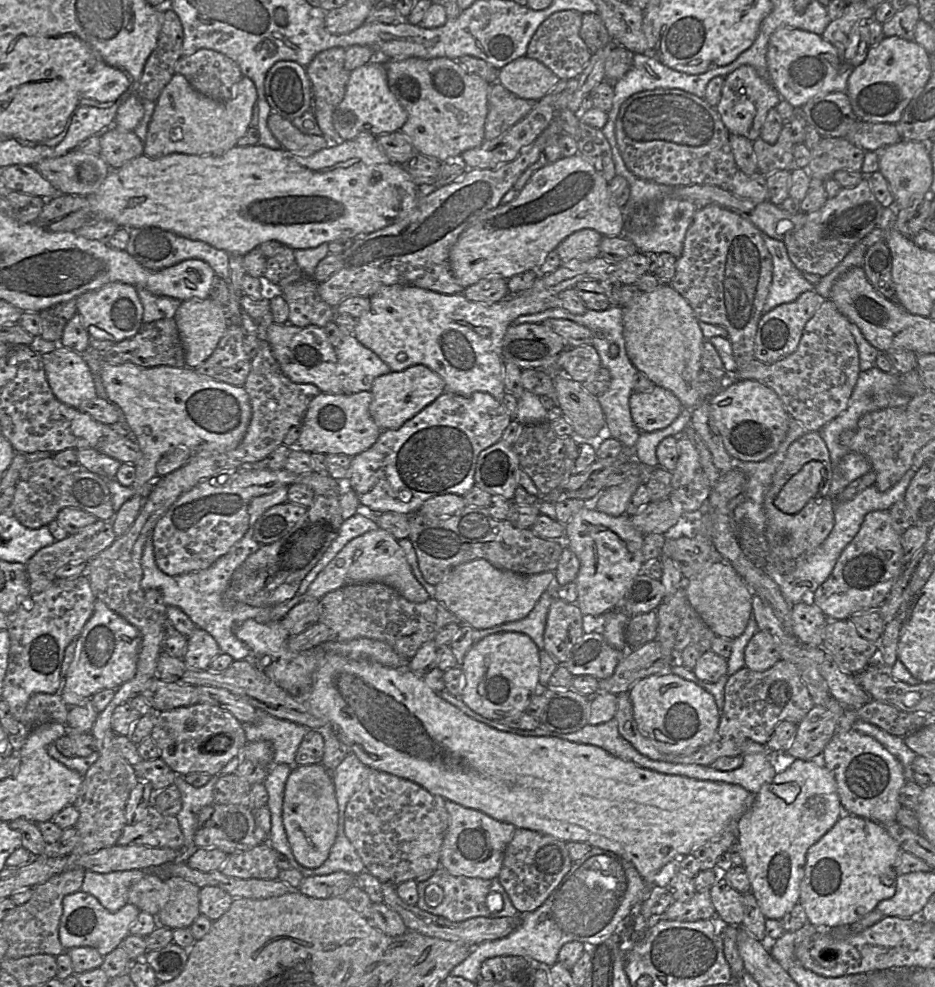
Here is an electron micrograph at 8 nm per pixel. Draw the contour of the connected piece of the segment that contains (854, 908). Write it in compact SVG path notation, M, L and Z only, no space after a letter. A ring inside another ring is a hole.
M843 813L807 850L799 895L807 921L817 928L850 925L872 912L880 901L891 898L896 890L895 861L900 850L882 825ZM882 876L889 877L891 885L882 884Z

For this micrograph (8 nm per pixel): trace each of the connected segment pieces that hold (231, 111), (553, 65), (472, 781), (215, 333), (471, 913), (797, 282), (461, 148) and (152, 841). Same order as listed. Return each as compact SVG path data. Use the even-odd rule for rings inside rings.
M175 73L155 101L155 109L148 124L147 136L144 141L143 155L159 158L171 153L188 155L221 155L237 146L238 140L245 135L250 126L253 108L256 104L257 92L251 79L243 76L232 88L232 97L220 102L196 91L181 74Z
M575 10L555 12L545 19L533 34L526 56L538 60L563 80L577 78L589 62L592 53L580 37L582 13Z
M247 619L234 629L234 634L250 648L252 658L258 662L260 667L263 667L265 675L297 701L307 702L325 715L337 738L349 748L350 753L354 753L363 764L372 770L383 771L415 782L433 795L441 796L445 800L453 801L467 808L479 810L498 821L510 823L516 828L546 834L565 843L583 842L591 847L612 852L631 862L649 886L656 886L654 885L654 877L663 866L670 861L691 854L697 846L719 835L728 825L735 825L752 803L754 795L736 784L666 775L641 768L632 762L623 761L597 746L573 743L554 737L525 737L497 730L467 716L456 706L442 699L425 683L423 676L417 675L409 667L388 667L373 660L347 658L338 654L327 653L320 648L320 645L311 650L294 654L287 647L290 634L281 621L258 622L254 619Z
M209 297L205 300L191 299L182 302L173 318L184 347L186 366L194 369L211 356L230 324L227 306L225 307Z
M439 867L434 871L434 874L430 879L424 882L417 882L417 891L419 896L417 906L421 910L443 917L452 922L462 922L475 917L502 918L519 917L520 915L517 909L511 903L510 898L508 897L498 878L486 880L466 876L453 876L446 869ZM492 892L499 893L503 899L503 908L497 912L491 912L486 904L486 898Z
M762 235L766 248L772 257L773 278L770 285L769 294L762 310L762 315L768 313L775 307L795 301L802 293L815 291L815 286L823 277L816 274L799 271L790 260L787 249L782 241Z
M412 57L401 61L381 58L381 60L385 63L389 88L408 114L407 121L400 131L417 152L445 163L459 160L464 151L476 148L485 141L490 83L477 74L465 71L456 60L447 57L431 59Z
M152 805L148 807L144 819L124 827L116 844L185 849L184 834L177 816L163 815Z

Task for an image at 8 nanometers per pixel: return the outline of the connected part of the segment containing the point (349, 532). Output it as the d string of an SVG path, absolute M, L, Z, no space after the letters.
M356 513L342 523L337 537L332 541L318 563L302 580L297 596L306 596L307 590L319 572L337 555L337 553L353 538L368 531L379 529L376 522L362 514Z

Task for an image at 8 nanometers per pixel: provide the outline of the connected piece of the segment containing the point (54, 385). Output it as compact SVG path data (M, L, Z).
M59 346L56 350L42 357L48 384L60 402L78 408L83 401L98 397L94 375L82 354Z

